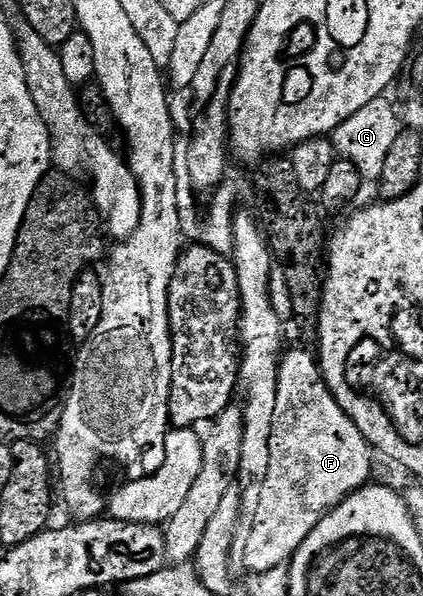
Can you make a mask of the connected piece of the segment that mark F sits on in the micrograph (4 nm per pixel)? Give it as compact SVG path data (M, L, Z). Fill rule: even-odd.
M293 348L280 357L277 390L269 444L269 468L261 488L253 532L245 549L244 569L253 571L253 574L265 573L288 563L322 517L351 493L364 487L372 477L373 450L328 390L312 351L309 353Z

